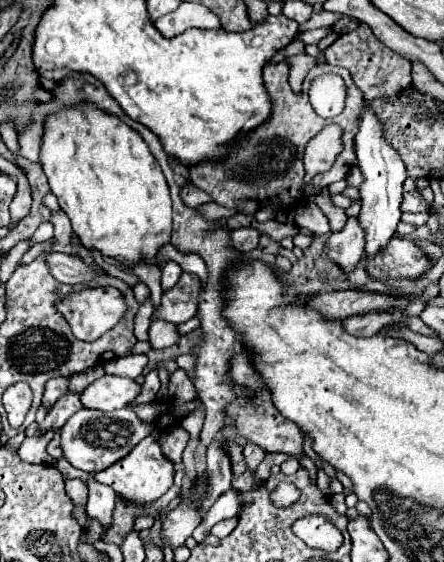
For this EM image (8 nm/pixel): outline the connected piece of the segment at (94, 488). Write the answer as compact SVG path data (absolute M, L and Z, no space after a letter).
M90 475L90 481L88 481L88 489L90 489L90 495L88 495L86 511L92 519L96 519L104 527L104 533L100 537L100 539L104 539L106 531L112 527L112 513L114 513L114 505L116 505L116 493L112 493L112 489L108 489L106 485L100 485L100 483L92 481L92 475Z

